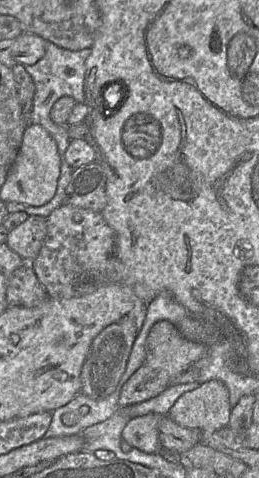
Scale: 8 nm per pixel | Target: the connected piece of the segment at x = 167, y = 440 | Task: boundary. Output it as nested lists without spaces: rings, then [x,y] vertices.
[[[168,415],[159,422],[159,439],[163,448],[172,453],[185,452],[201,442],[200,431],[178,425]]]

